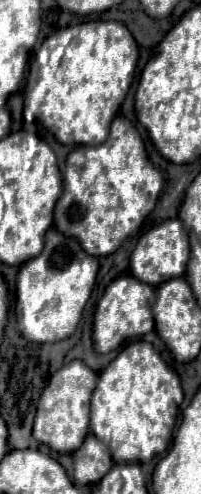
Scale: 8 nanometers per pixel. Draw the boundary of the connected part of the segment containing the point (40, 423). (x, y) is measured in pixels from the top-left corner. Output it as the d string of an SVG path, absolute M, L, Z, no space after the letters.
M73 360L65 364L61 370L57 370L51 376L45 390L41 392L37 404L37 414L33 424L35 440L47 444L55 452L75 452L89 430L89 400L95 384L97 384L97 374L81 360Z

